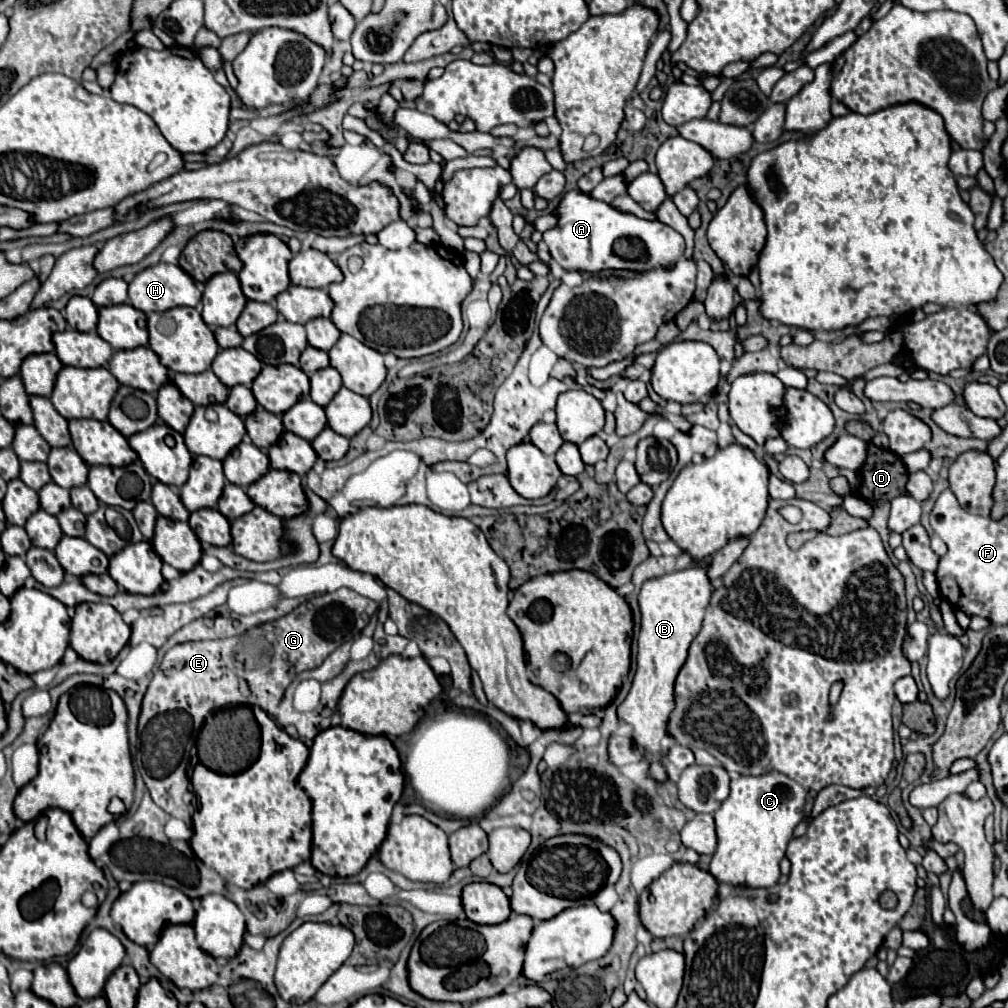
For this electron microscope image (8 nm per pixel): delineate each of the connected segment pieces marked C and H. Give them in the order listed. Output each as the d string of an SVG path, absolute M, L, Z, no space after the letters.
M769 771L759 777L729 773L729 797L721 803L721 807L713 813L717 825L717 849L709 863L709 873L719 881L731 887L751 887L751 889L765 889L773 887L779 881L779 861L785 857L785 849L793 837L793 829L805 819L803 805L805 805L805 789L789 779L779 771Z
M159 263L155 267L147 267L129 283L129 301L143 313L167 311L173 307L197 307L197 303L201 303L201 291L181 267Z

